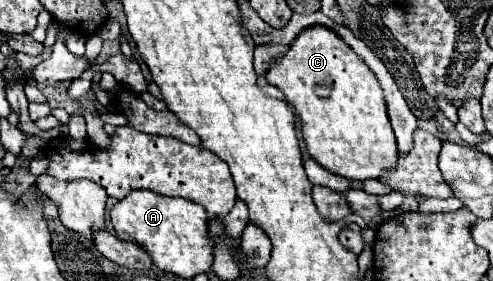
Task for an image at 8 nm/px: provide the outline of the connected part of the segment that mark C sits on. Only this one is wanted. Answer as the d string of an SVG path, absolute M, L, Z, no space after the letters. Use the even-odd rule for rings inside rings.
M311 25L303 29L289 43L287 53L271 63L271 67L265 73L265 79L269 85L275 85L277 89L281 89L287 101L295 107L301 119L305 147L319 165L347 179L377 179L385 169L395 167L397 143L395 143L395 135L389 123L383 89L377 77L373 75L373 71L365 65L365 61L333 29L325 25ZM317 85L327 85L331 95L319 97L315 93Z

